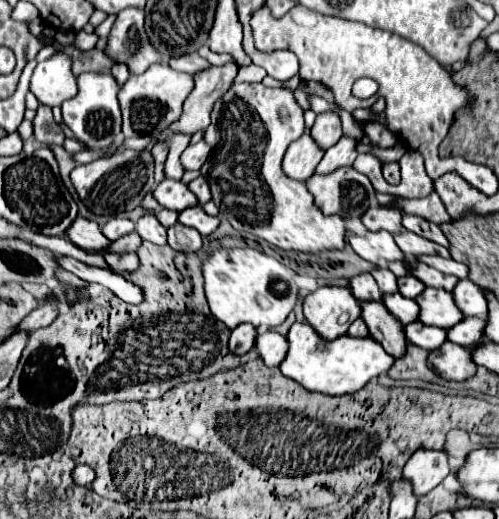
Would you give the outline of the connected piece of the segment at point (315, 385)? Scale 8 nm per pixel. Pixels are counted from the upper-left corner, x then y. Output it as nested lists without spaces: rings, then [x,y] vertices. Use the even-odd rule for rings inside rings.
[[[293,323],[287,333],[289,351],[281,371],[309,391],[325,395],[349,395],[363,389],[371,377],[387,373],[395,359],[373,337],[341,335],[333,341],[319,337],[309,323]]]

